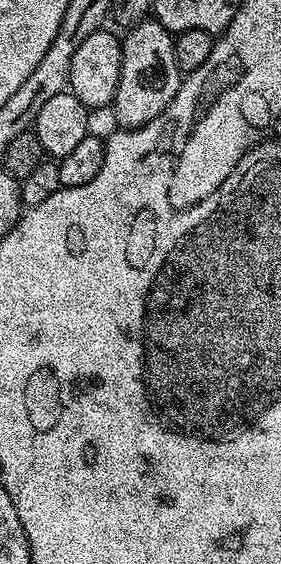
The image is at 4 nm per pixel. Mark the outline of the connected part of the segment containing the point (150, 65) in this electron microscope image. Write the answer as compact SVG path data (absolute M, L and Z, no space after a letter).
M157 20L138 22L129 27L122 38L120 84L112 103L117 125L128 130L137 130L139 126L159 118L176 96L183 77L176 64L174 35L169 30L165 30Z

